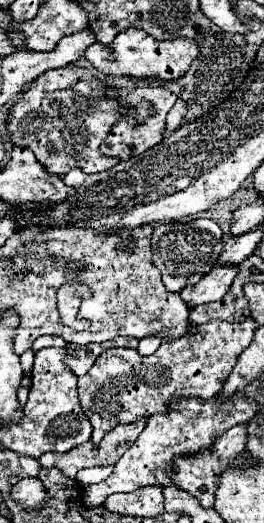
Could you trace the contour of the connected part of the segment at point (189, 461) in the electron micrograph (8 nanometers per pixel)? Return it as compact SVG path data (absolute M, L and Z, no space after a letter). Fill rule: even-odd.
M235 425L231 429L227 429L219 439L215 439L215 443L209 449L197 451L195 455L183 457L183 459L175 459L175 475L173 485L177 485L179 489L187 491L191 497L195 497L201 507L209 507L213 505L215 499L215 491L217 491L217 483L221 473L225 471L225 465L247 465L247 455L245 455L245 441L247 441L247 427L245 425Z

